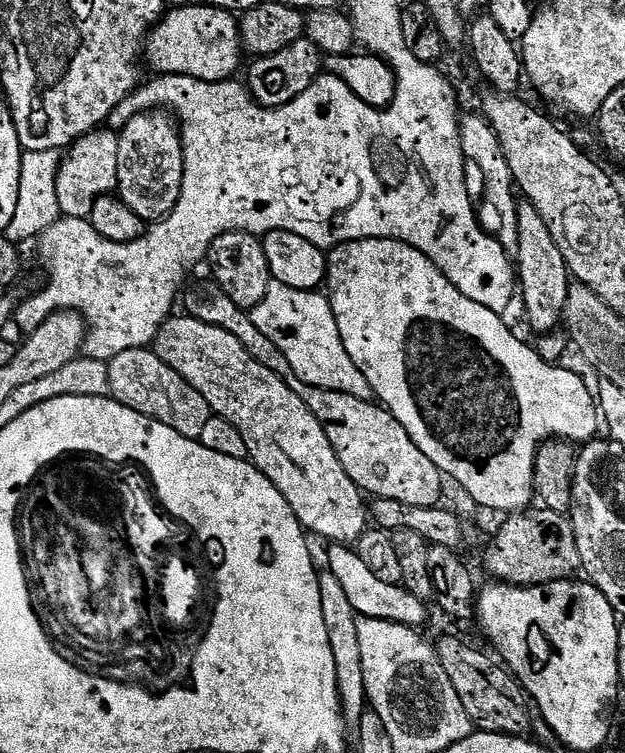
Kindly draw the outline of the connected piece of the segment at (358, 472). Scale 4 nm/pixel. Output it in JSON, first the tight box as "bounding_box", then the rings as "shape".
{"bounding_box":[183,282,442,508],"shape":[[[214,282],[207,283],[200,284],[197,288],[190,289],[191,287],[189,287],[183,293],[183,311],[187,315],[193,316],[195,320],[201,320],[210,326],[218,326],[222,330],[234,334],[234,338],[238,338],[238,342],[242,342],[245,350],[259,364],[265,364],[269,370],[286,382],[286,386],[290,386],[290,390],[294,390],[294,394],[298,394],[298,398],[302,398],[302,402],[312,411],[314,418],[318,418],[318,422],[326,430],[326,438],[330,438],[330,446],[334,448],[334,454],[338,456],[338,462],[342,462],[342,470],[346,470],[346,474],[350,474],[350,478],[360,487],[361,492],[372,498],[393,500],[394,502],[402,502],[406,506],[418,506],[419,508],[435,508],[441,503],[440,480],[442,481],[442,473],[414,446],[412,439],[406,434],[406,430],[402,430],[396,419],[388,413],[387,408],[372,400],[359,400],[350,394],[327,392],[324,388],[311,388],[309,384],[302,382],[288,368],[286,358],[282,358],[282,354],[274,346],[274,342],[270,342],[270,338],[266,338],[266,334],[262,334],[254,326],[251,315],[245,309],[239,308],[217,284]]]}

